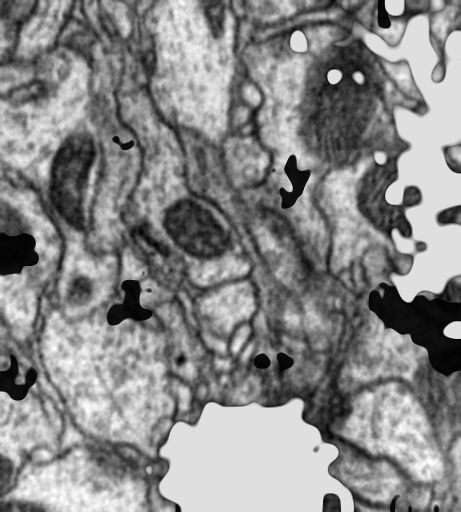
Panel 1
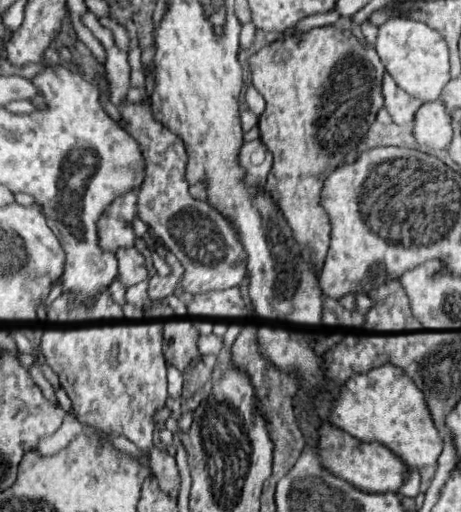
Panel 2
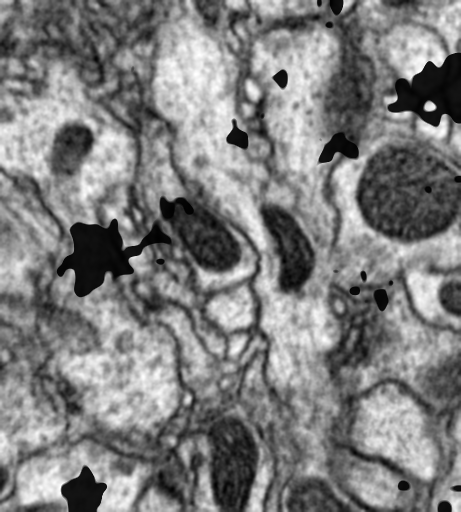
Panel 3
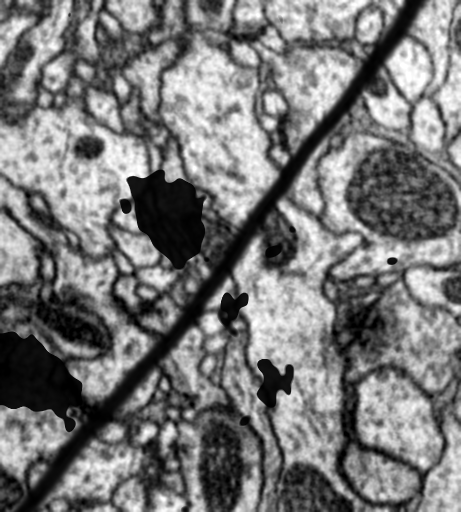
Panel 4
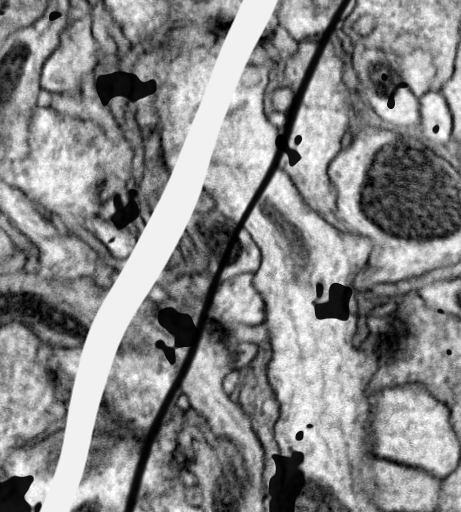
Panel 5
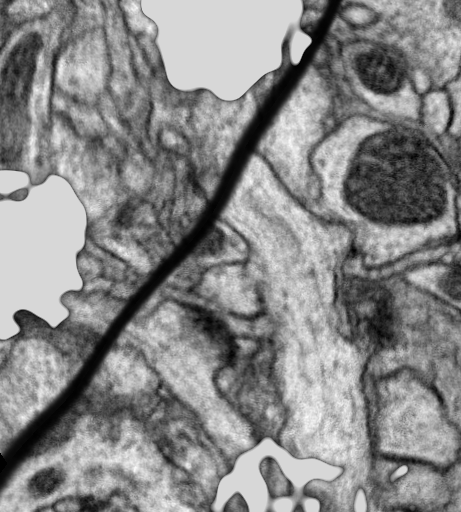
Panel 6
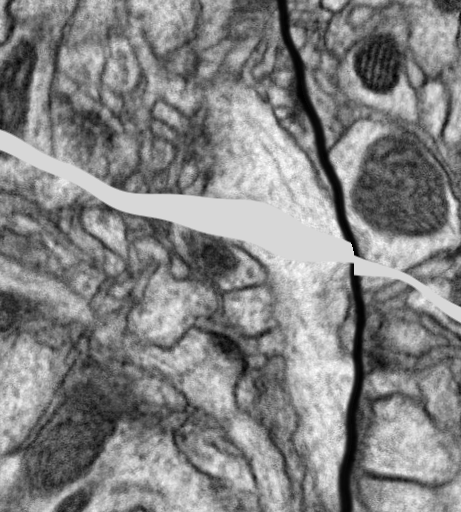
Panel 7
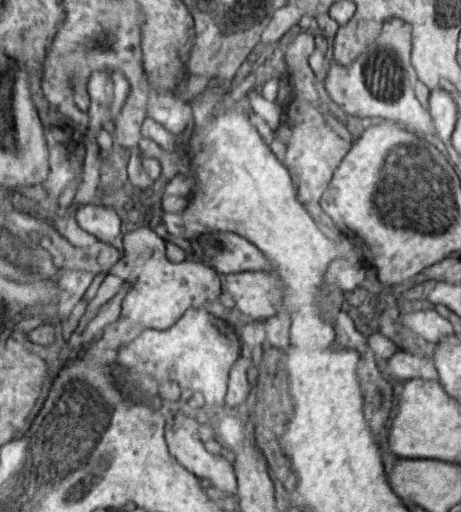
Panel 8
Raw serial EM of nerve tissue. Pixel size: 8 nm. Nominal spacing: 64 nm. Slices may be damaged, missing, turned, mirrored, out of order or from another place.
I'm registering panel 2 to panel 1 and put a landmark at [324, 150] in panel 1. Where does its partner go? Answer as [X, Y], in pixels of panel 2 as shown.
[325, 155]

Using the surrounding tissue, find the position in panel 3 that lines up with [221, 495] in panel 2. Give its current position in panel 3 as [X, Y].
[225, 494]

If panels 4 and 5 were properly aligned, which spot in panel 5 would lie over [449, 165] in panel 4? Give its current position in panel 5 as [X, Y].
[456, 159]

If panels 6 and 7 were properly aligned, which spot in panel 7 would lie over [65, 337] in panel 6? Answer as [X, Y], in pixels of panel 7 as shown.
[57, 332]

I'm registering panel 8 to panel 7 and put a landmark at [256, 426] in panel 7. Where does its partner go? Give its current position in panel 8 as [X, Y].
[242, 424]

